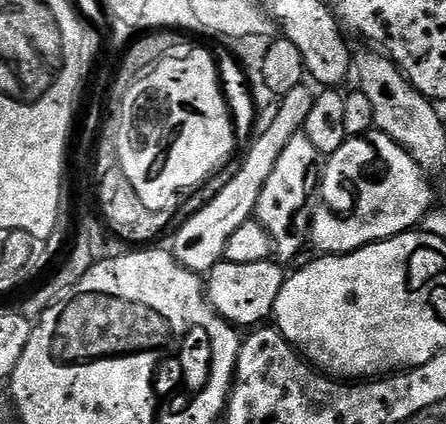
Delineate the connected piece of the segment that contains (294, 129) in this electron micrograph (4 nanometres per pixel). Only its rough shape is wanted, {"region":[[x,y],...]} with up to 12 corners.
{"region":[[307,84],[279,98],[278,115],[240,170],[180,230],[170,252],[207,275],[253,220],[286,143],[308,122]]}

